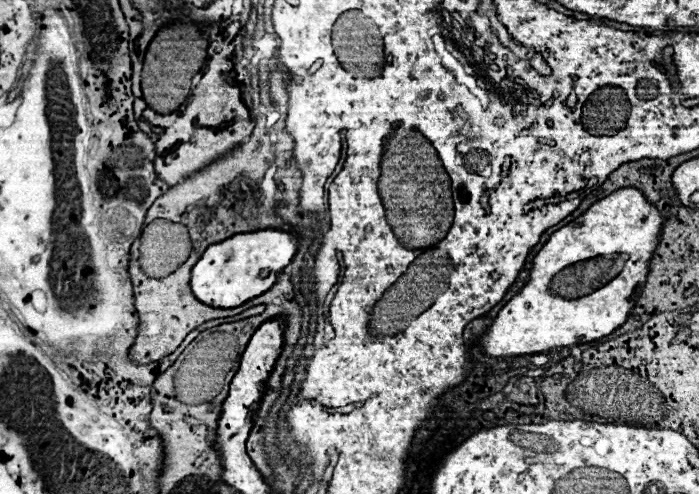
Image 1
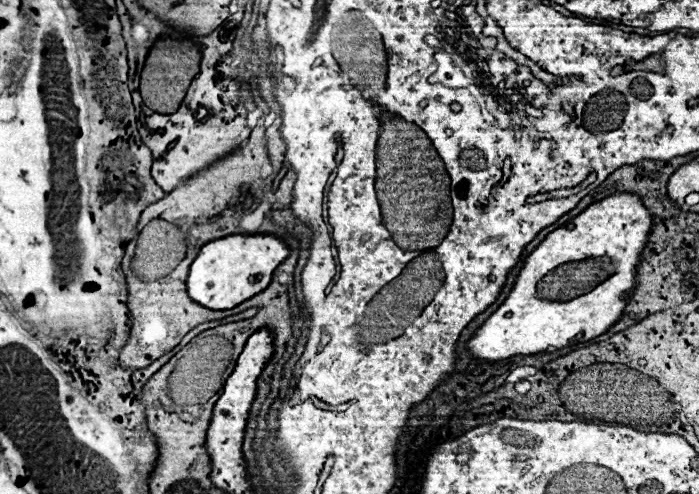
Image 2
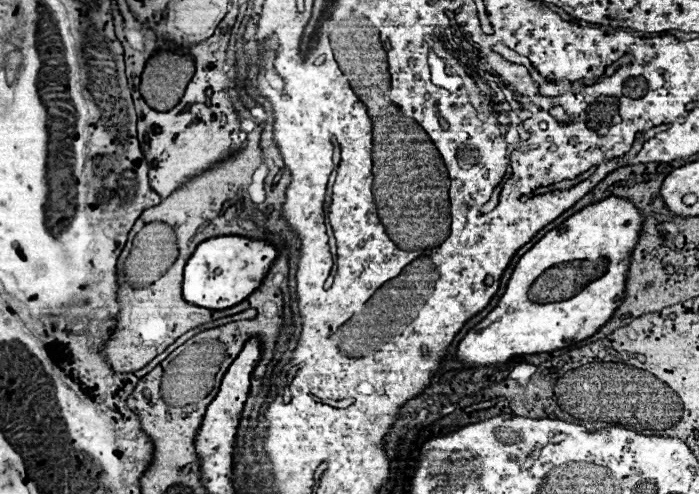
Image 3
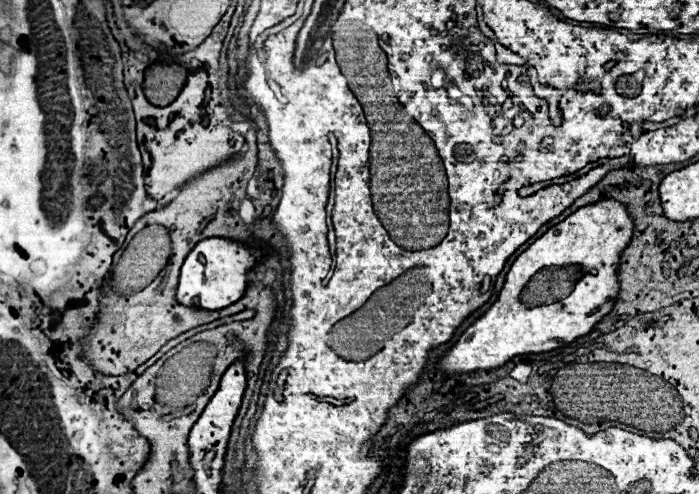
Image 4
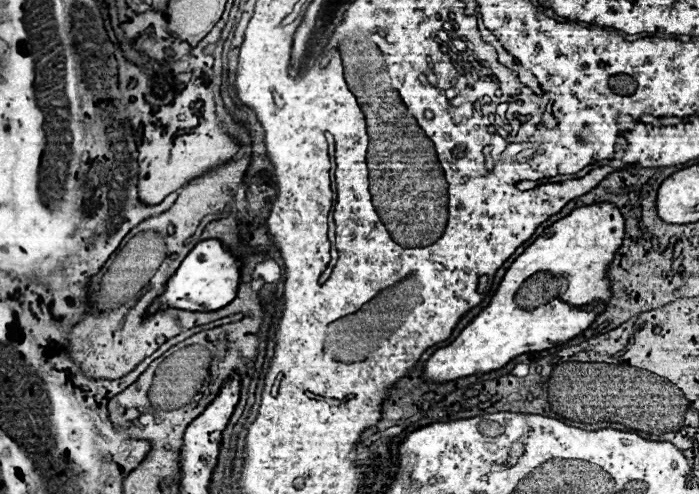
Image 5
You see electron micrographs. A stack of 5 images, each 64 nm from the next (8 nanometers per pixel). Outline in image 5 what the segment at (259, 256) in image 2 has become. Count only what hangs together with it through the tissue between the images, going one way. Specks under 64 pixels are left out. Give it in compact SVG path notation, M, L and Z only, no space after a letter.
M216 238L202 240L188 252L184 262L176 270L176 274L166 284L166 290L150 306L148 314L164 310L166 306L184 308L184 310L192 310L192 312L212 312L212 310L224 308L238 294L240 268L242 268L242 260L236 254L232 254L220 240L216 240Z

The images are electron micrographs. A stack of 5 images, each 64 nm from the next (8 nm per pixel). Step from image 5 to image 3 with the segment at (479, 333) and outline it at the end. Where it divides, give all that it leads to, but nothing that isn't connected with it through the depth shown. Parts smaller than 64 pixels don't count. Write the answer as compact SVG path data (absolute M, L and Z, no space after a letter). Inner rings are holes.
M610 196L606 200L582 208L580 212L570 216L562 226L550 230L540 242L534 244L534 248L530 248L520 258L498 306L464 336L464 340L458 344L456 358L466 366L488 366L508 362L512 356L518 354L540 354L560 350L594 336L614 316L614 312L624 300L630 254L636 248L642 226L644 216L632 200ZM600 258L608 260L608 272L602 278L590 282L582 292L578 292L570 300L554 304L536 304L528 298L530 286L544 270L562 262L598 262Z

